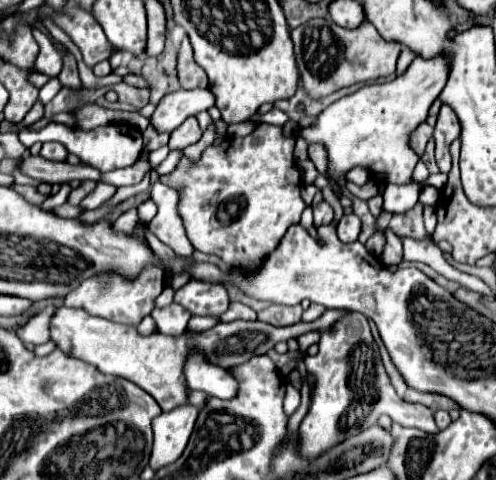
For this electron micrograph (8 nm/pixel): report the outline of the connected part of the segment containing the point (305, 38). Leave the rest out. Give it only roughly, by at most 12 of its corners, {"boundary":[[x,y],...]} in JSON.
{"boundary":[[370,21],[292,31],[312,99],[392,75],[402,49]]}

